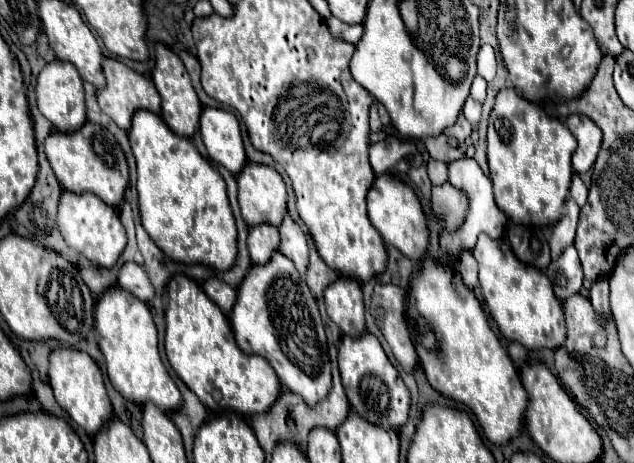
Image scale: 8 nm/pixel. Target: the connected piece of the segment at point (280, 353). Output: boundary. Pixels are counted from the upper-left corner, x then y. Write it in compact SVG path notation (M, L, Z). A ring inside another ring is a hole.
M275 251L265 265L251 265L245 279L237 287L237 301L231 313L231 329L239 349L249 355L265 357L275 369L281 385L293 391L295 395L303 397L303 401L309 407L315 407L319 401L327 397L331 389L331 367L329 367L329 355L327 355L325 329L319 317L315 297L311 295L307 283L303 281L303 277L297 273L293 263L285 255Z

